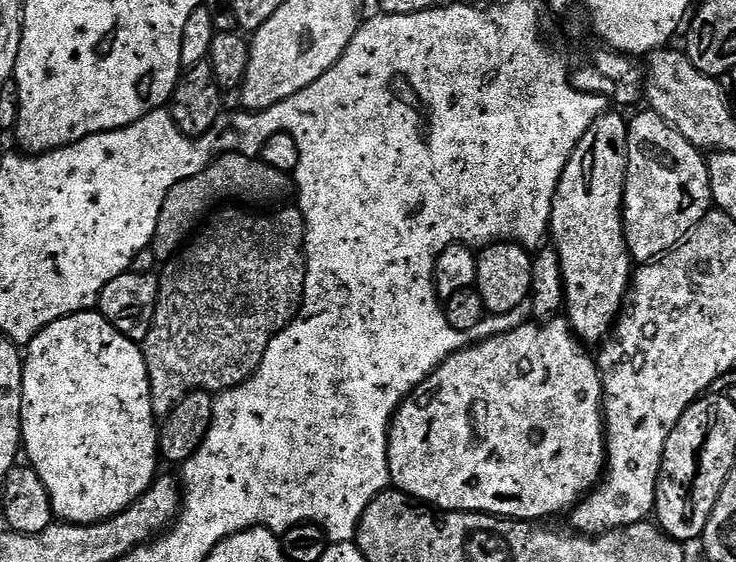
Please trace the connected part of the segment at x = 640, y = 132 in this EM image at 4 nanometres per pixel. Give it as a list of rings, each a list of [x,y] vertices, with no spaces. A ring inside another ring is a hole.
[[[643,110],[636,117],[628,120],[628,169],[624,175],[624,237],[628,243],[628,253],[631,254],[633,261],[649,262],[661,257],[664,253],[671,251],[680,241],[692,231],[697,223],[703,219],[713,207],[711,196],[710,174],[708,173],[708,161],[705,153],[701,149],[693,146],[678,130],[674,130],[663,120],[660,115],[651,110]]]

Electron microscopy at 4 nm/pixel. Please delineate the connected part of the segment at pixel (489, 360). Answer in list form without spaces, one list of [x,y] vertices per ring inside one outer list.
[[[545,319],[539,324],[520,324],[501,336],[492,336],[481,344],[473,343],[453,353],[442,361],[422,383],[413,389],[403,401],[392,418],[388,431],[388,468],[391,483],[401,492],[421,504],[429,505],[442,512],[484,512],[488,516],[498,516],[510,520],[540,522],[543,516],[571,509],[580,503],[601,481],[606,463],[606,433],[604,431],[604,390],[600,384],[597,361],[588,357],[589,349],[578,342],[567,319]]]

